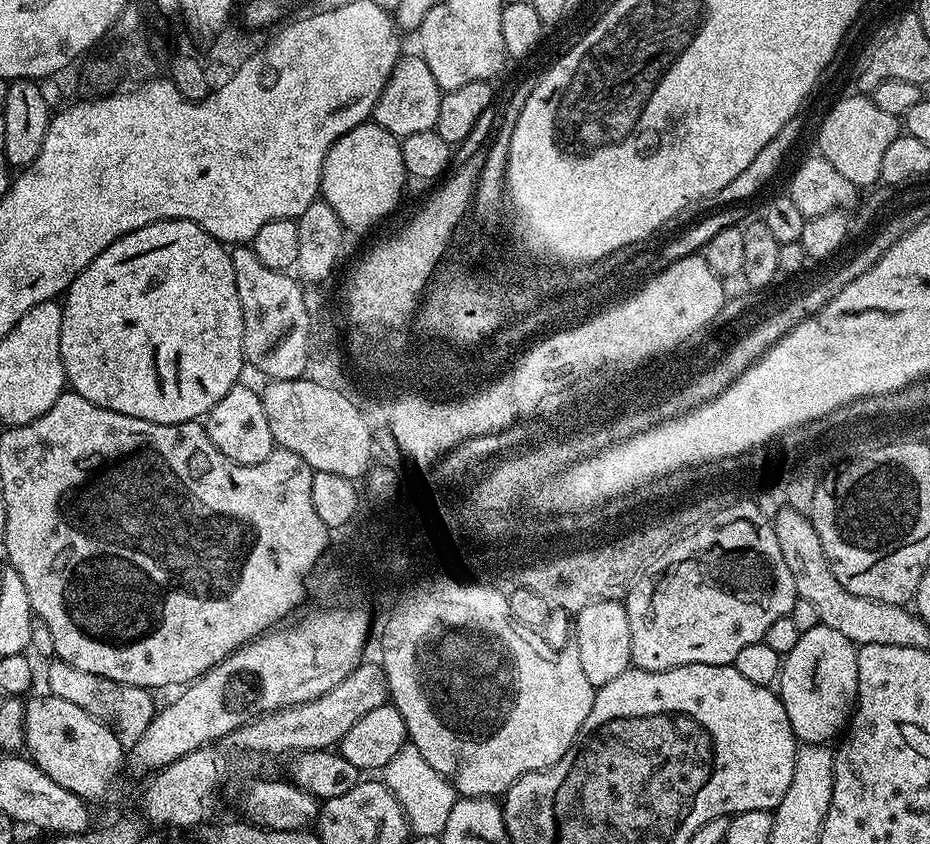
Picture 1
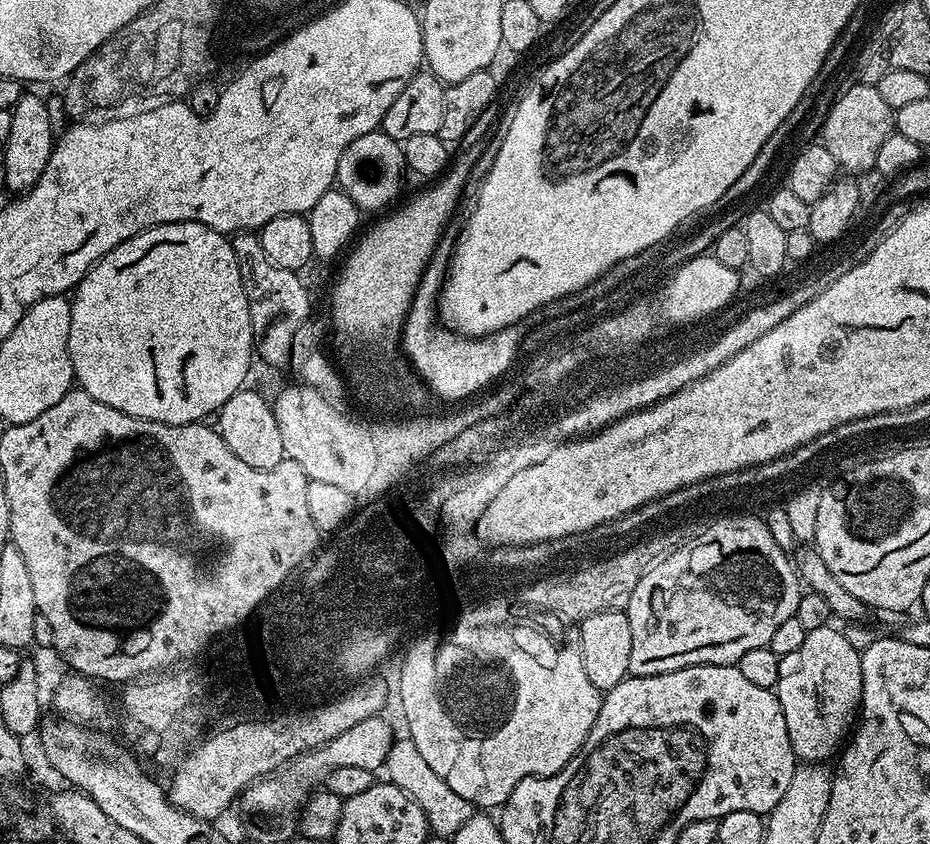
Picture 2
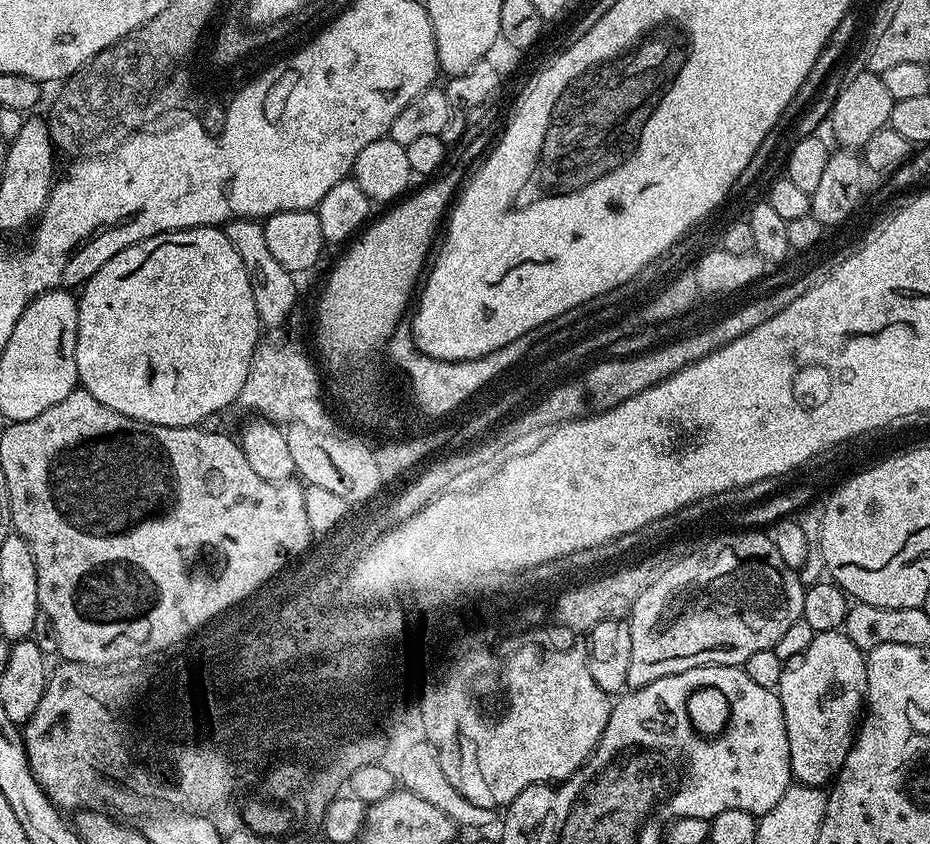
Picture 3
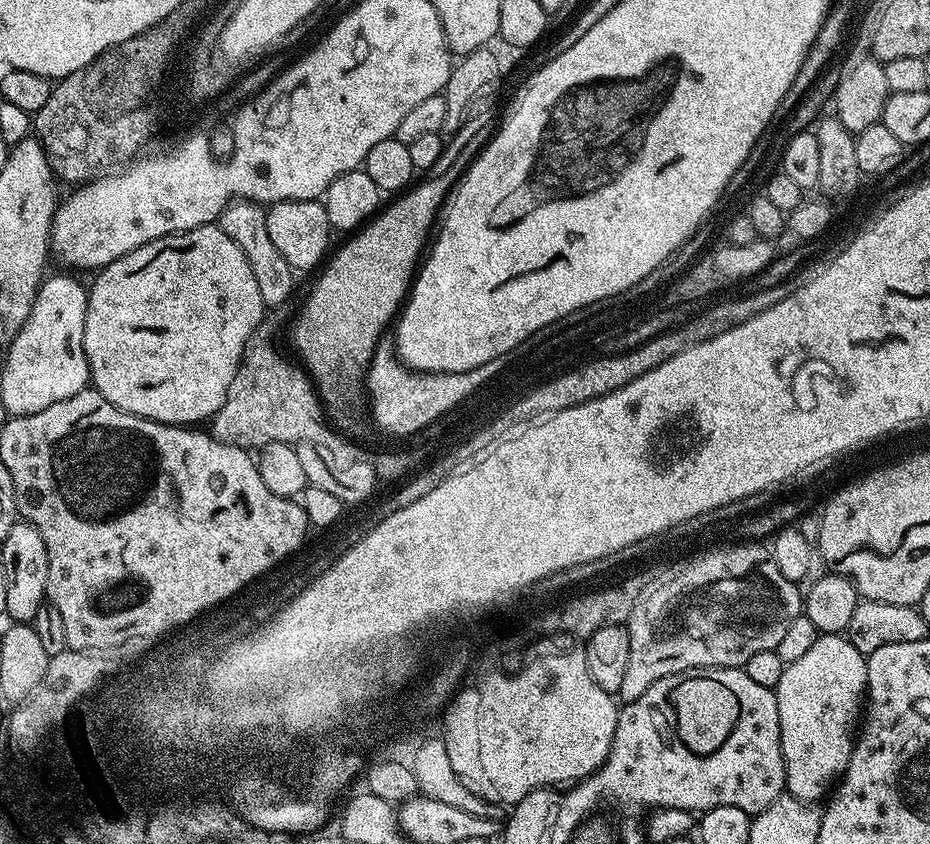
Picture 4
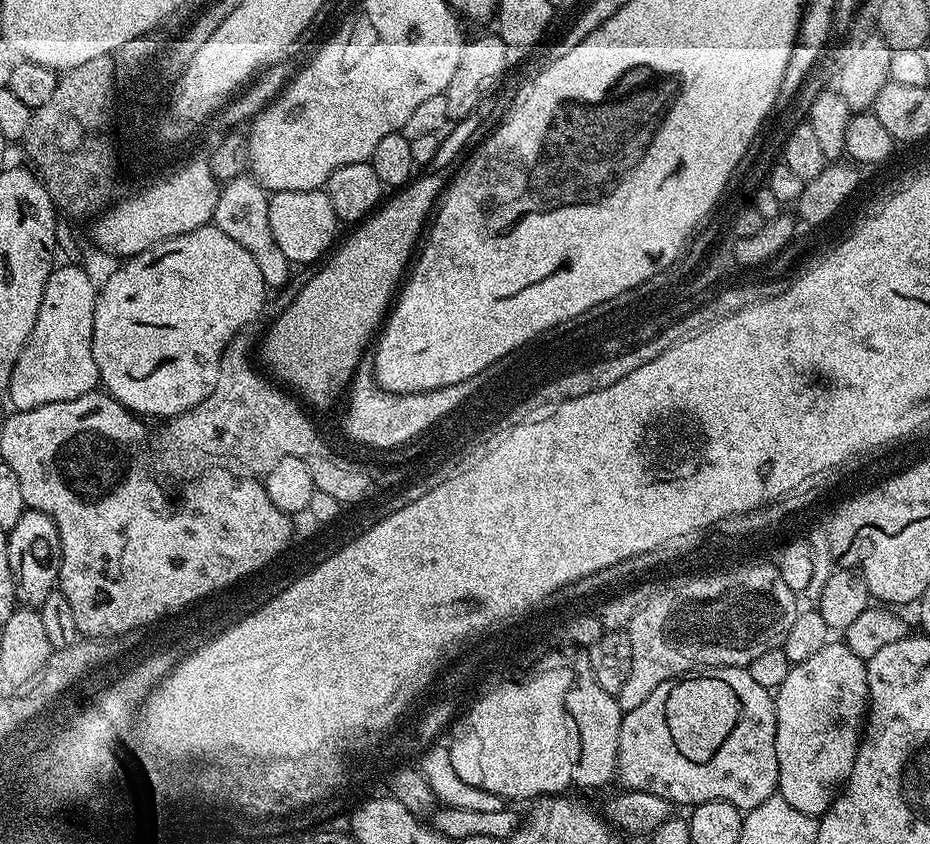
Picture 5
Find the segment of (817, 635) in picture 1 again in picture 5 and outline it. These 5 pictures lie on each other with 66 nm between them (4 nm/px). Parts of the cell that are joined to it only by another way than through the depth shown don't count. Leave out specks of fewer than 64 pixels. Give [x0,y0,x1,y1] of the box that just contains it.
[774,642,868,817]

